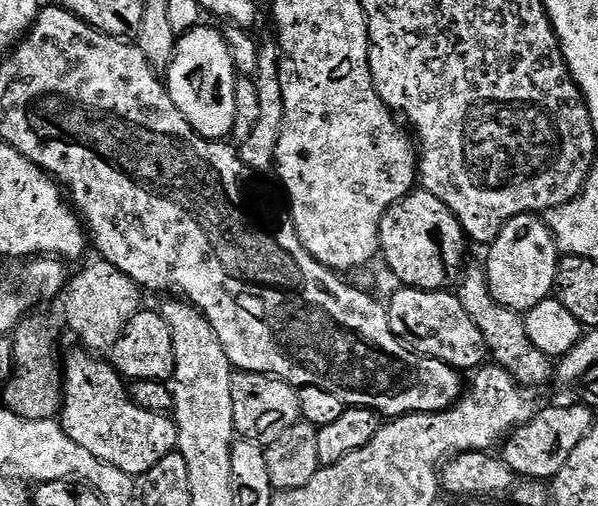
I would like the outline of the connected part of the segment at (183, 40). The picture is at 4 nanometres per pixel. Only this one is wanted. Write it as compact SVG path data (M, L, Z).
M189 29L177 38L174 58L164 73L164 84L170 91L172 103L176 103L178 110L185 115L186 122L201 137L207 137L210 141L220 141L231 136L236 109L235 82L233 59L223 34L218 29Z

